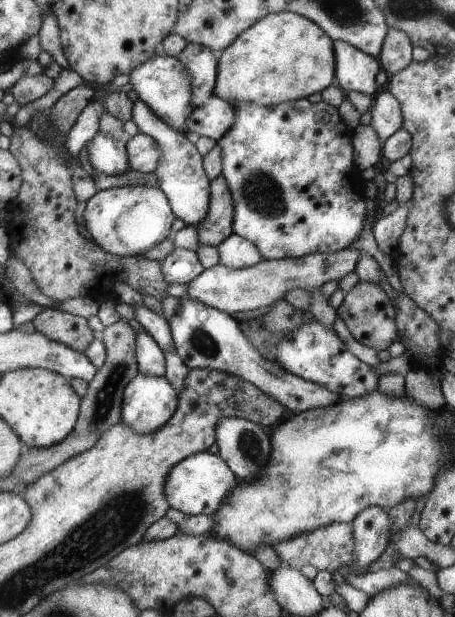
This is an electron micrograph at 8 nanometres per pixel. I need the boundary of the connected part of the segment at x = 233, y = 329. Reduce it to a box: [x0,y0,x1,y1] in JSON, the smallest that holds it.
[167,296,344,413]

